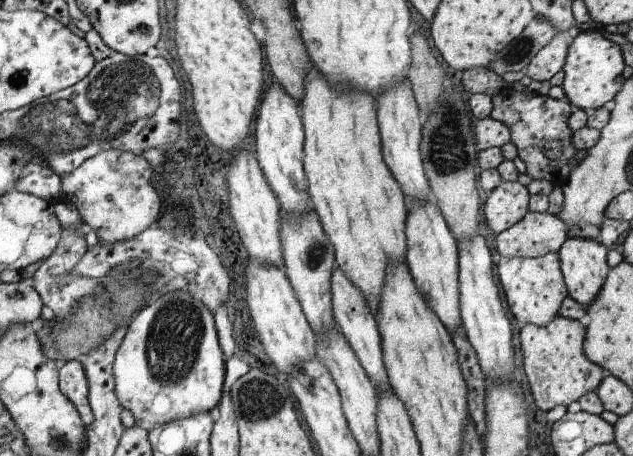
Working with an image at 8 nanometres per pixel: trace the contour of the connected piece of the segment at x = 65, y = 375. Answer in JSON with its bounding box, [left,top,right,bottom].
[58,360,94,425]

